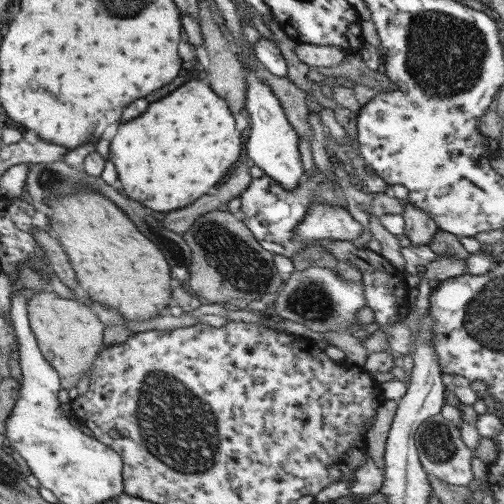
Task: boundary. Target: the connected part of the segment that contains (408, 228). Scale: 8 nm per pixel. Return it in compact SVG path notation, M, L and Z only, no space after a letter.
M408 201L405 206L403 218L405 220L403 236L408 237L410 246L430 244L434 234L439 230L438 224L432 220L432 216L428 216L420 208L416 208L412 202Z

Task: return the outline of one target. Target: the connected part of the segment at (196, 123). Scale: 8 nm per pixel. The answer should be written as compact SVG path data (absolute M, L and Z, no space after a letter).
M192 80L182 84L170 96L152 102L142 116L120 124L118 134L110 142L108 160L116 166L118 180L126 196L142 202L152 210L170 212L184 208L192 204L198 196L206 194L240 158L240 152L242 138L234 126L234 118L228 110L228 104L222 98L218 98L204 82Z

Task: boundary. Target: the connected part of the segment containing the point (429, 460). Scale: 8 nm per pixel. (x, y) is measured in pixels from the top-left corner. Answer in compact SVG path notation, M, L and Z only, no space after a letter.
M438 413L428 417L416 430L414 436L416 441L416 450L424 470L436 476L448 484L454 486L473 485L474 475L472 475L471 460L474 457L472 450L464 444L461 436L461 430L456 425Z

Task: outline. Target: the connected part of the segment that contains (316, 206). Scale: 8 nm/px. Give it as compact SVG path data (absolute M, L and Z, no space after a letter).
M312 201L300 225L294 227L294 234L302 240L334 240L352 241L358 238L364 227L356 221L346 208L330 205L320 201Z

